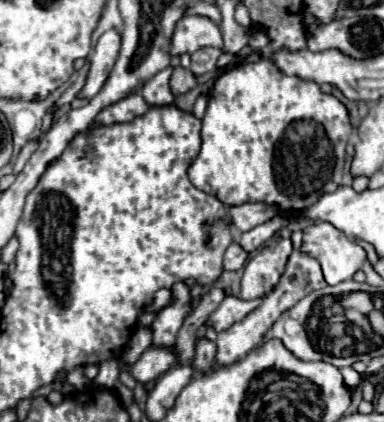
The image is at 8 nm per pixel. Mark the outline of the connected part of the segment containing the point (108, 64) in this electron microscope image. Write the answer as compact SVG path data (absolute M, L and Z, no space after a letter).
M108 30L100 36L100 40L96 42L96 46L92 50L90 72L88 72L86 86L78 94L80 98L92 98L100 92L100 88L104 86L104 82L106 82L106 78L108 78L108 74L114 68L114 62L118 58L120 42L122 42L122 38L116 30Z

